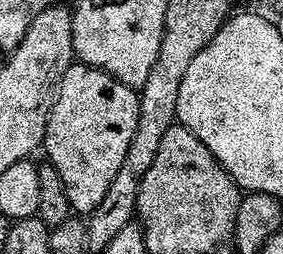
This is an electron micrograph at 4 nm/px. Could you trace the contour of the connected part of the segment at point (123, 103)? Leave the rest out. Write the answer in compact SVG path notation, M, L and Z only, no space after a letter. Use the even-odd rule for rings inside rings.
M81 62L71 64L58 83L44 141L45 159L60 174L71 209L88 214L108 194L108 182L116 178L124 154L136 134L139 93L124 86L104 70Z

